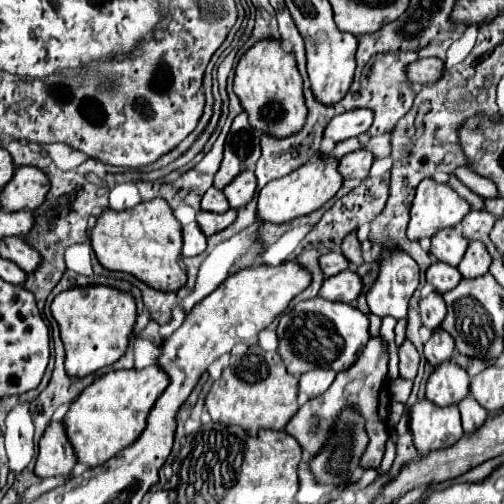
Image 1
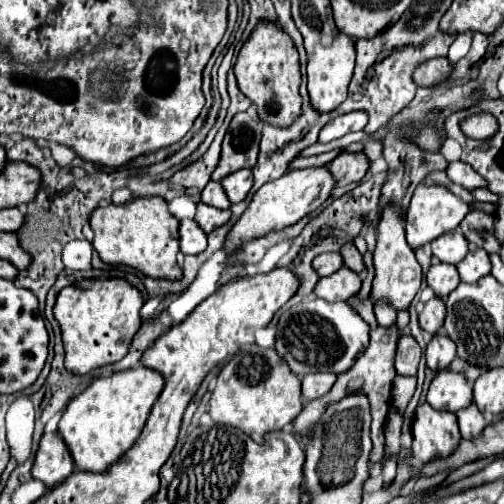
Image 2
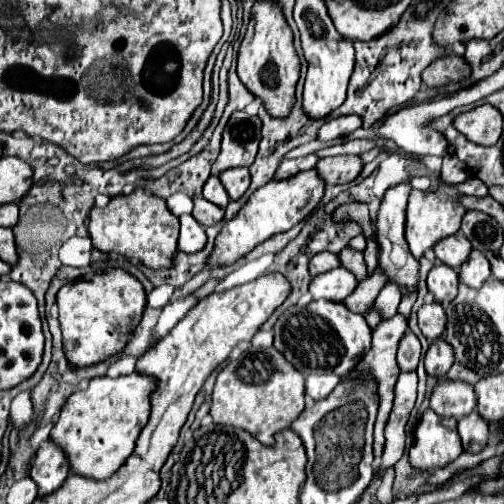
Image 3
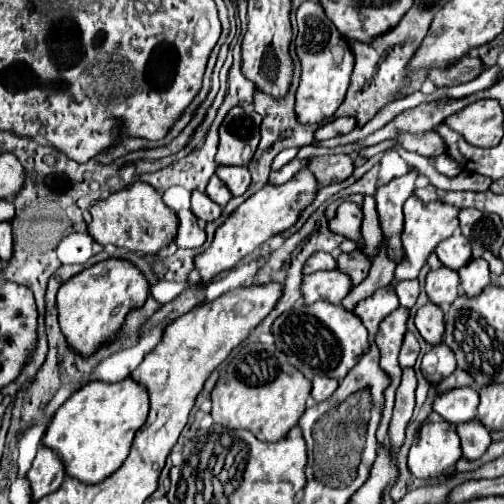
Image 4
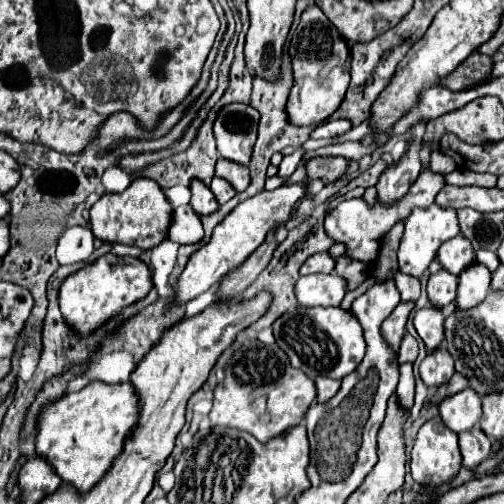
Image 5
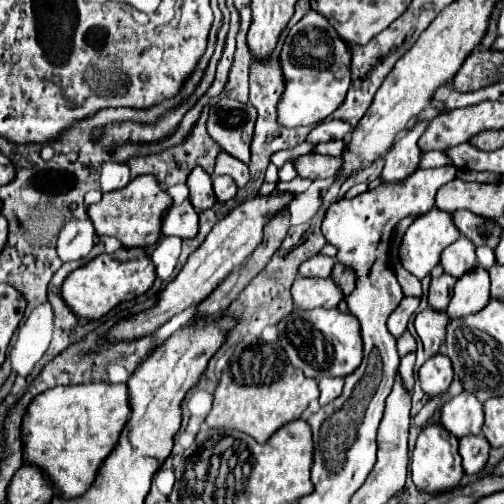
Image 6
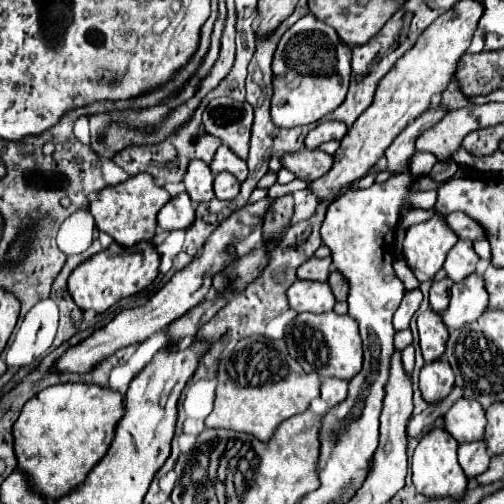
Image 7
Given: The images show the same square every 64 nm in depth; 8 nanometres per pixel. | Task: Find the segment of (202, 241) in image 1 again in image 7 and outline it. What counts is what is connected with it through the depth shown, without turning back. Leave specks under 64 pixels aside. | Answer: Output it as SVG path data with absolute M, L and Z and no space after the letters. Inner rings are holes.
M186 192L172 196L170 202L164 204L164 208L158 212L158 226L166 232L188 228L192 220L194 220L194 206Z

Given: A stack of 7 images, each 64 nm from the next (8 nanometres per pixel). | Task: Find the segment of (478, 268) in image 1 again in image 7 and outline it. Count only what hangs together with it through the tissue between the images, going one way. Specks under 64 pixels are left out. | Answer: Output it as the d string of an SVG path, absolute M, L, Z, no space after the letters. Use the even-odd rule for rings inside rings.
M470 274L462 282L452 286L450 306L442 314L448 328L462 328L464 324L476 322L488 308L488 292L480 274Z

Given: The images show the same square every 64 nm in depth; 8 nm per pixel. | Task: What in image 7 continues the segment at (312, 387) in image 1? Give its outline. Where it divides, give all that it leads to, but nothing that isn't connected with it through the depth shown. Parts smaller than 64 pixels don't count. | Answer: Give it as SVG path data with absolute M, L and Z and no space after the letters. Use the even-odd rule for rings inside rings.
M326 378L322 382L320 392L322 392L320 398L330 408L334 408L336 404L340 404L340 400L344 400L344 396L348 396L348 382L346 380L336 380L336 378Z

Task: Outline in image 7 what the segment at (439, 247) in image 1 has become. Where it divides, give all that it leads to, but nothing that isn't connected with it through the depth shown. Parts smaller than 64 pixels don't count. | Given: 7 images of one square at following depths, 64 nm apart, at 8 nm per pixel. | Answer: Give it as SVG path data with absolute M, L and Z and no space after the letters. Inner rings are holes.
M458 240L456 246L446 256L444 270L446 270L448 278L452 278L454 282L460 282L476 270L478 260L480 260L480 256L474 252L472 242L470 240Z

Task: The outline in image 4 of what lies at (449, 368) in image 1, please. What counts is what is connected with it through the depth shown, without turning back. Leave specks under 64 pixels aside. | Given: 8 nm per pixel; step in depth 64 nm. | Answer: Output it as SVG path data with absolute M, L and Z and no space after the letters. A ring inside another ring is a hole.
M454 388L436 396L434 410L454 426L466 424L476 418L480 394L474 388Z

